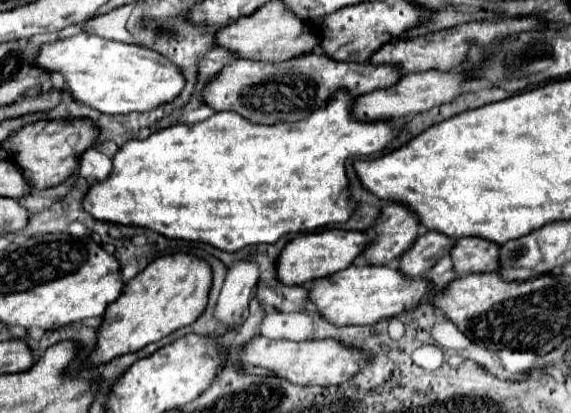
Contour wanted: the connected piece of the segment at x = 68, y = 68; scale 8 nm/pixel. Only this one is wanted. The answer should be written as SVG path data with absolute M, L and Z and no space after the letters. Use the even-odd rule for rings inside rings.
M77 33L73 37L43 43L35 63L51 73L61 71L65 77L63 91L71 93L75 101L107 115L133 111L145 113L157 109L159 105L177 99L185 89L185 77L181 69L161 53L139 45L107 41L89 33Z

